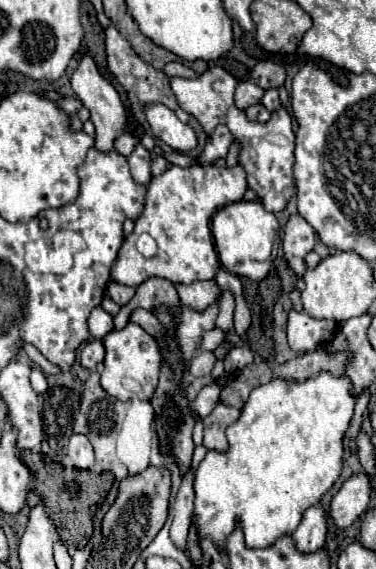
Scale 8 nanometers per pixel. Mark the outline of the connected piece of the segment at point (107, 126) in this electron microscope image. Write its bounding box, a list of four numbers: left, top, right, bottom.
[71,54,127,152]

